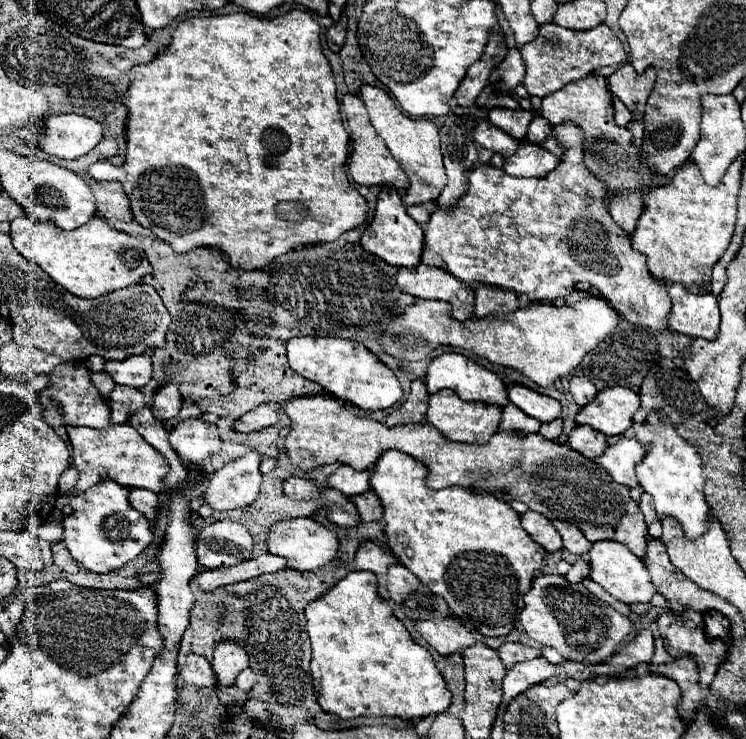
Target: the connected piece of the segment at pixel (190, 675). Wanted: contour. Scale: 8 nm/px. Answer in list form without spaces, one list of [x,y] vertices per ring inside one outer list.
[[[191,653],[187,655],[185,665],[181,667],[181,677],[197,687],[211,687],[213,685],[213,669],[209,665],[209,661],[203,655]]]

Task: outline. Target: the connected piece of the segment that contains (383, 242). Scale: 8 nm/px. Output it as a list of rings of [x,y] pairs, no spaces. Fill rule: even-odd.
[[[385,187],[379,193],[375,217],[367,225],[367,229],[365,229],[363,237],[361,237],[361,245],[369,253],[375,253],[377,257],[381,257],[383,261],[389,261],[389,265],[395,265],[395,267],[415,269],[421,263],[421,253],[423,253],[423,245],[425,245],[423,229],[407,215],[405,205],[403,205],[403,201],[401,201],[401,197],[399,197],[399,193],[395,189]]]

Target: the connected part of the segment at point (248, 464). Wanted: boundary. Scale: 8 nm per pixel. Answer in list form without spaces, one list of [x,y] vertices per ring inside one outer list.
[[[253,449],[215,471],[209,489],[203,493],[205,503],[209,503],[215,511],[249,507],[261,489],[259,463],[261,453]]]

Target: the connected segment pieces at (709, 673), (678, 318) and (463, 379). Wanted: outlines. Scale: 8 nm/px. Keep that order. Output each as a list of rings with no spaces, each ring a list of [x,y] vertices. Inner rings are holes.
[[[673,609],[661,613],[657,619],[665,649],[671,653],[671,657],[681,657],[683,653],[691,655],[699,669],[701,689],[709,689],[721,661],[725,659],[727,645],[721,639],[707,639],[703,633],[703,625],[687,627],[687,623],[689,621]]]
[[[673,283],[669,287],[671,297],[671,315],[669,327],[681,335],[715,339],[719,331],[719,307],[717,299],[707,295],[693,295],[681,283]]]
[[[441,353],[439,357],[435,357],[429,365],[427,377],[425,377],[427,389],[429,393],[441,391],[441,389],[453,389],[463,401],[485,401],[491,405],[501,405],[505,407],[507,401],[507,389],[503,385],[503,381],[489,369],[485,369],[483,365],[479,365],[477,361],[461,355],[461,353]]]

